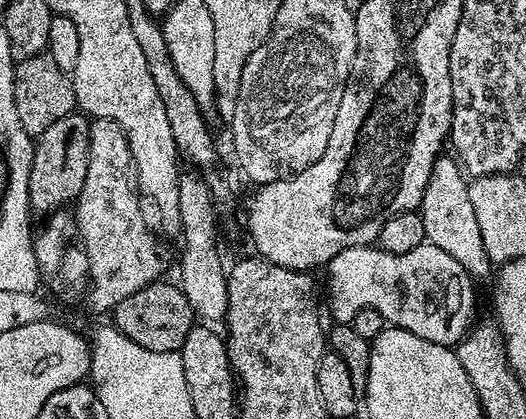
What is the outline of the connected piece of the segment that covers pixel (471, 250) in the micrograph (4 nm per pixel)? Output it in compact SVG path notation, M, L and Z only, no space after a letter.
M440 155L435 160L429 183L425 187L423 202L417 210L425 223L425 235L430 244L441 247L445 255L453 255L473 279L490 278L493 273L491 256L485 251L481 227L477 227L477 214L473 212L473 199L469 199L469 181L454 156Z

